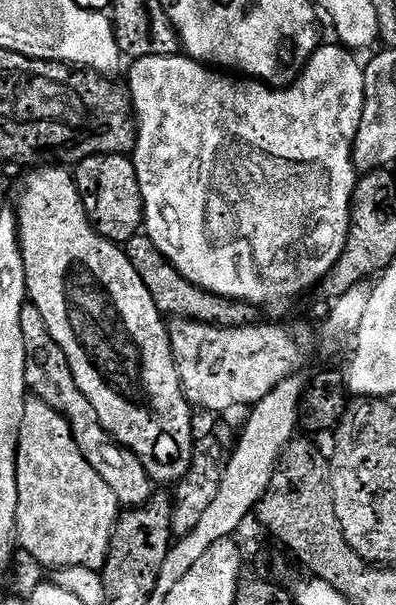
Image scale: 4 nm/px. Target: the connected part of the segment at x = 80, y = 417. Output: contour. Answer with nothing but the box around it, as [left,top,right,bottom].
[23,304,155,508]

